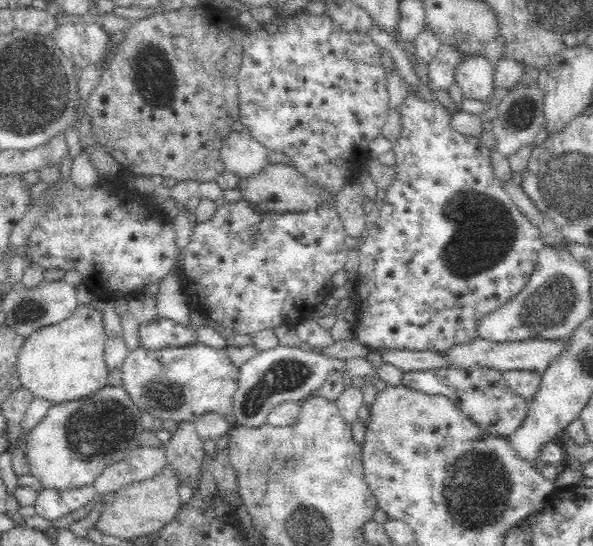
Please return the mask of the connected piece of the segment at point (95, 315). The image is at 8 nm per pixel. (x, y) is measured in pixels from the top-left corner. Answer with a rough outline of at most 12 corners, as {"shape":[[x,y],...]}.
{"shape":[[101,314],[25,337],[21,388],[52,405],[108,384]]}

